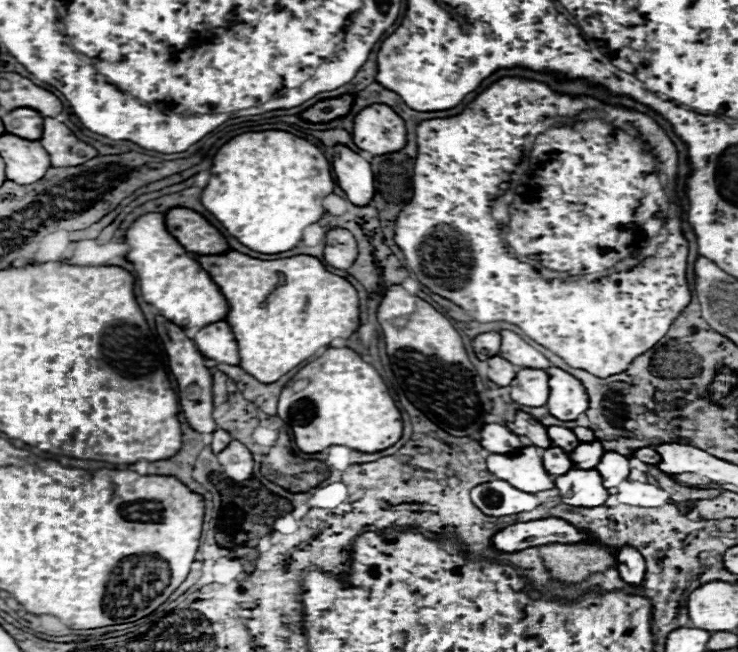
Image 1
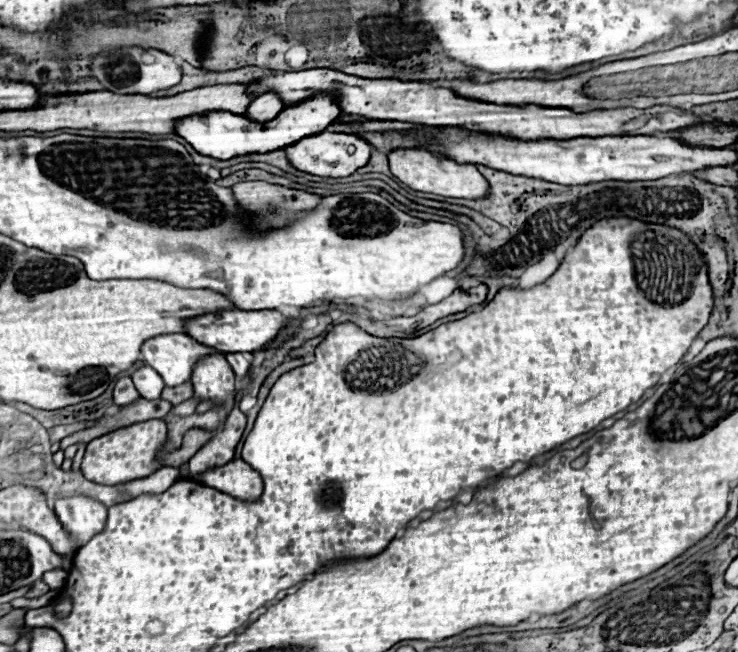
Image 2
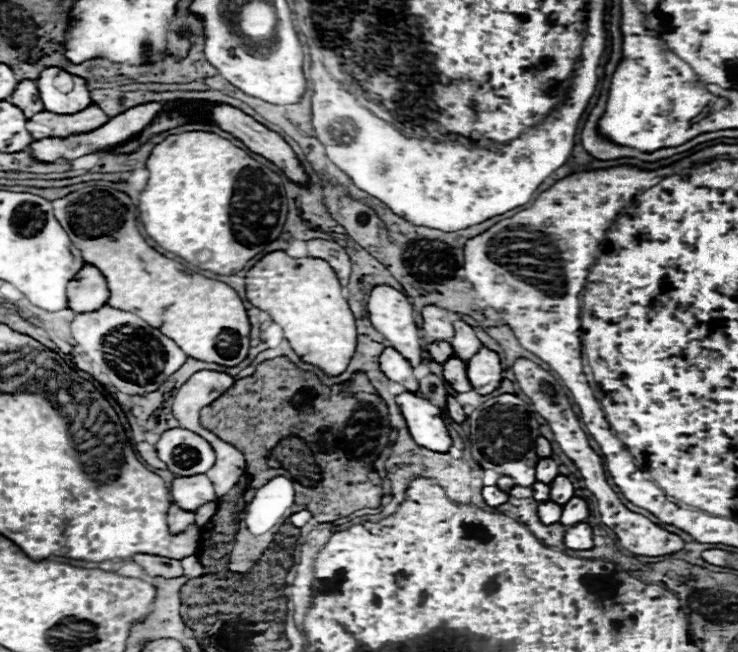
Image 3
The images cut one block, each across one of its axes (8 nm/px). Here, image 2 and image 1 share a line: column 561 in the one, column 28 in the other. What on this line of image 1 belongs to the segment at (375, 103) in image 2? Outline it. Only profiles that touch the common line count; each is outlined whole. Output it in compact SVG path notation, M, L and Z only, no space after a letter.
M18 108L2 116L4 128L8 134L26 138L26 140L40 140L42 136L42 114L30 108Z

